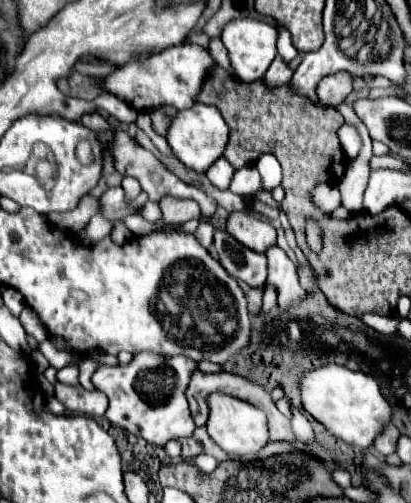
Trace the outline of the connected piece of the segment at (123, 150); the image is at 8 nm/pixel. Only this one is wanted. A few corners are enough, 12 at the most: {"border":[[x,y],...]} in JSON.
{"border":[[127,132],[101,134],[121,174],[135,176],[149,200],[191,198],[203,216],[215,200],[171,174]]}

